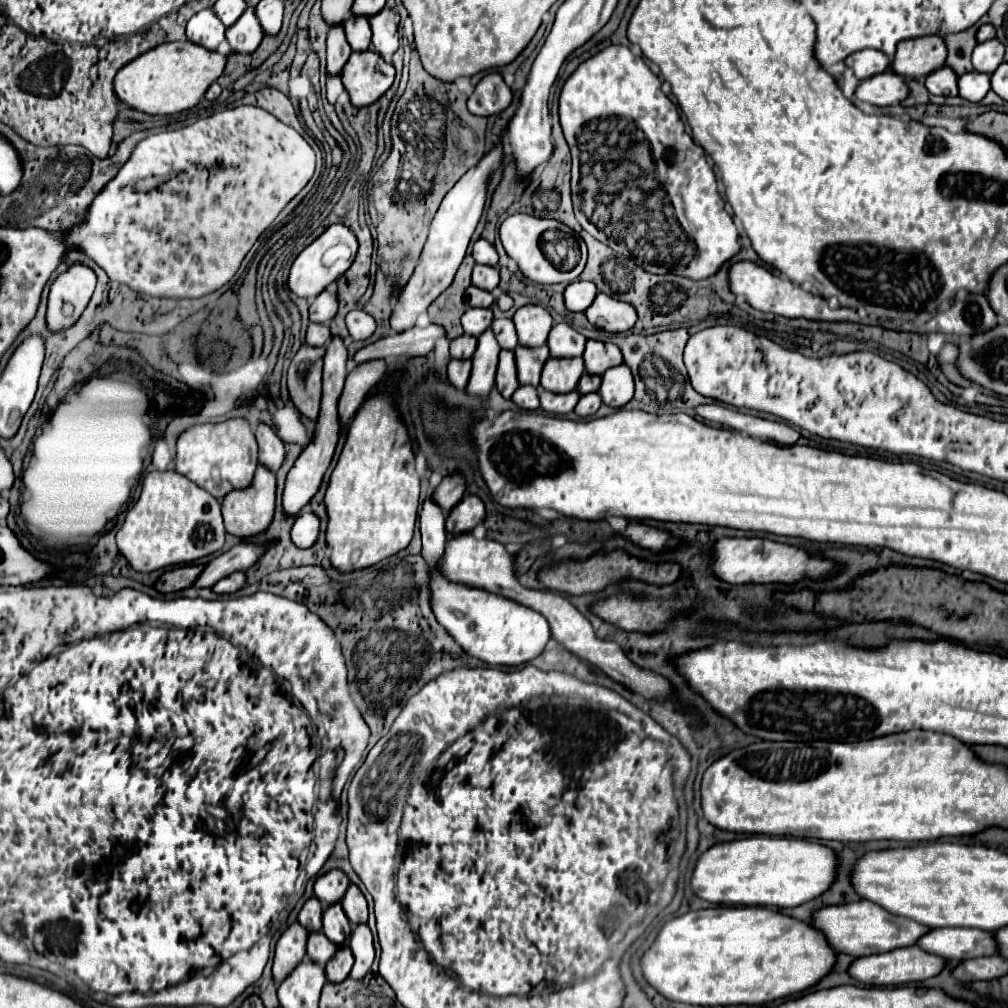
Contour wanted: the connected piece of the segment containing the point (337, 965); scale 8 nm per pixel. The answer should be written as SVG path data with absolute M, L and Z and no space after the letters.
M348 946L338 948L338 952L334 954L334 960L330 960L330 964L326 964L326 976L330 984L338 984L342 980L346 980L350 976L354 964L354 956L350 952Z

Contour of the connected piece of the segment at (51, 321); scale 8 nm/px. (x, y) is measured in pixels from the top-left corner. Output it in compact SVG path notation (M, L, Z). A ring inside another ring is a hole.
M74 264L70 266L70 270L66 274L60 274L56 278L56 282L52 284L50 288L50 296L48 296L48 312L46 312L46 324L48 324L48 330L50 332L60 332L60 330L66 330L70 326L74 326L80 318L80 314L84 312L92 292L94 292L94 286L96 286L96 274L86 268L86 266L80 266L80 264Z

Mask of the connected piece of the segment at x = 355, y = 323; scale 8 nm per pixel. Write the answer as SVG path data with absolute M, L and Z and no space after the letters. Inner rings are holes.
M352 310L348 316L346 316L346 326L348 326L348 332L354 340L366 340L374 328L376 328L376 322L370 314L366 314L364 310Z

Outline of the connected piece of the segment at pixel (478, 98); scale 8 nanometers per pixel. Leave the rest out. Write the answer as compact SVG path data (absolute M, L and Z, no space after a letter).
M488 72L476 84L472 96L468 98L468 110L476 116L492 116L508 108L512 102L512 92L504 84L498 72Z

